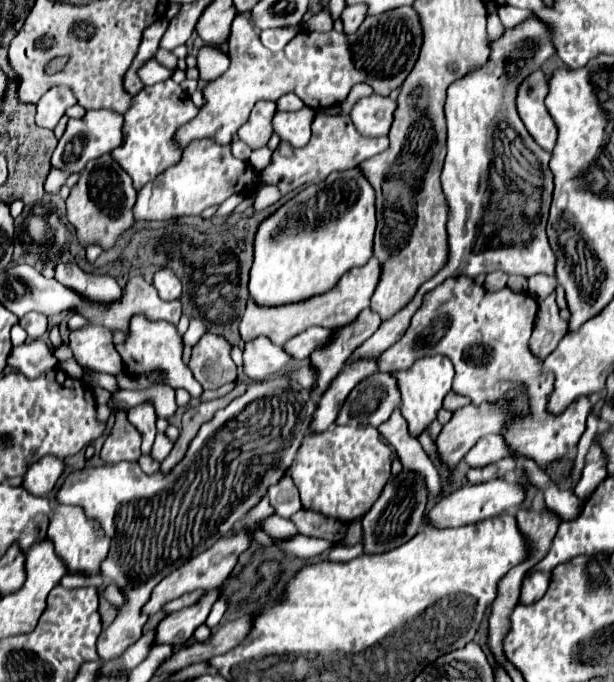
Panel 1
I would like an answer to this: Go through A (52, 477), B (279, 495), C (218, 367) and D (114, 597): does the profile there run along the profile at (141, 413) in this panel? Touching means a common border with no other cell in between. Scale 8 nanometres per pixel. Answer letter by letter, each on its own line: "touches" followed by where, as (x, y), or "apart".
A: apart
B: apart
C: apart
D: apart

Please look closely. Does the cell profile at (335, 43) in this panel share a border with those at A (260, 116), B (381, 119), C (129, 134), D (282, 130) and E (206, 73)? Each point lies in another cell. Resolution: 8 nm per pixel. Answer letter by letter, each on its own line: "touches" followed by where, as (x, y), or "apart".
A: touches (251, 110)
B: touches (378, 94)
C: touches (180, 127)
D: touches (310, 108)
E: touches (223, 72)

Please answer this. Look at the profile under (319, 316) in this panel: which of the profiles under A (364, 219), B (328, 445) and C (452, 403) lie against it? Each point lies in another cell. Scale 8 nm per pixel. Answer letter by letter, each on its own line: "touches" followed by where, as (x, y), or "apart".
A: touches (312, 295)
B: apart
C: apart

